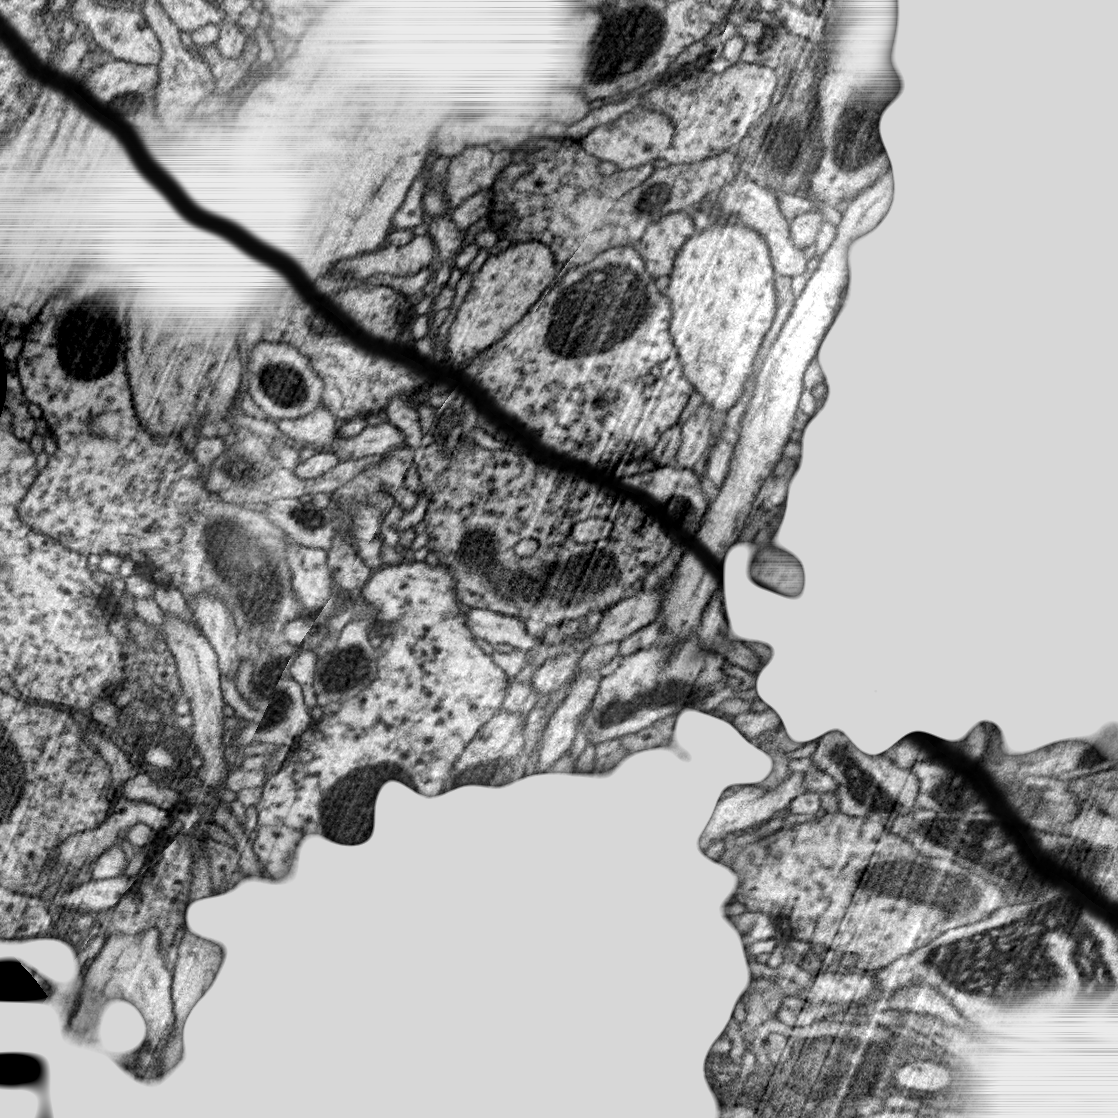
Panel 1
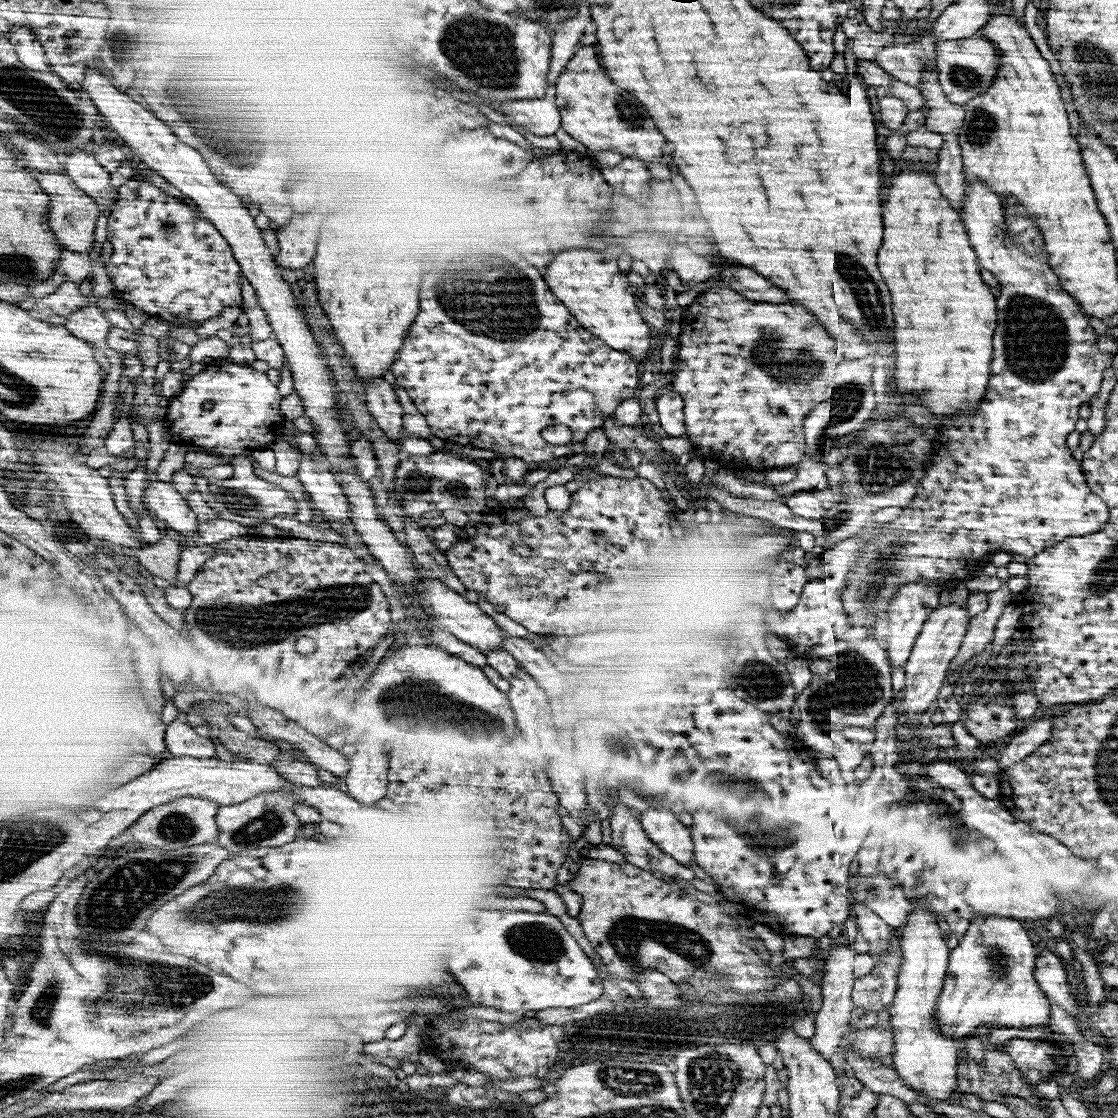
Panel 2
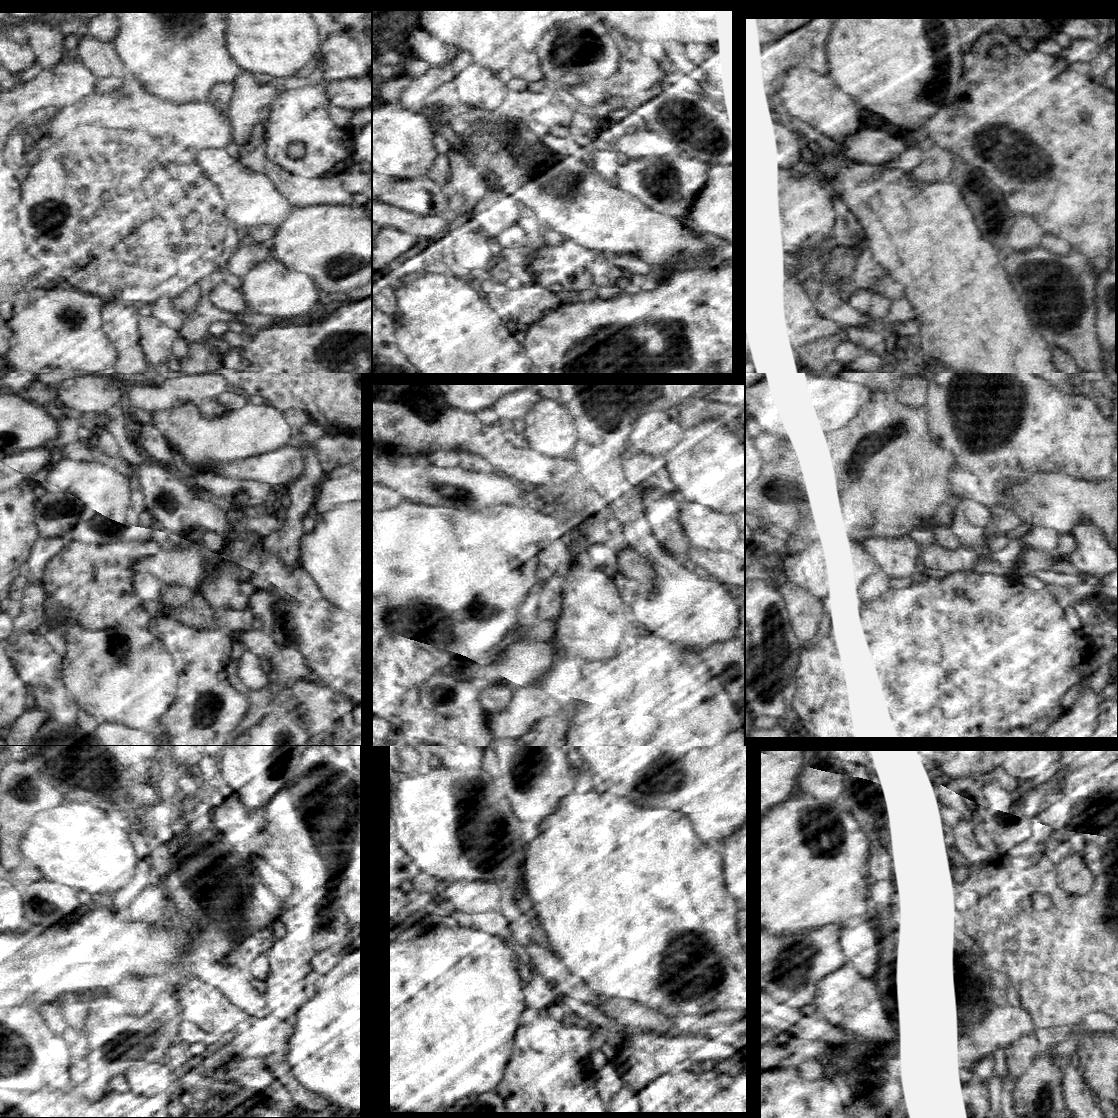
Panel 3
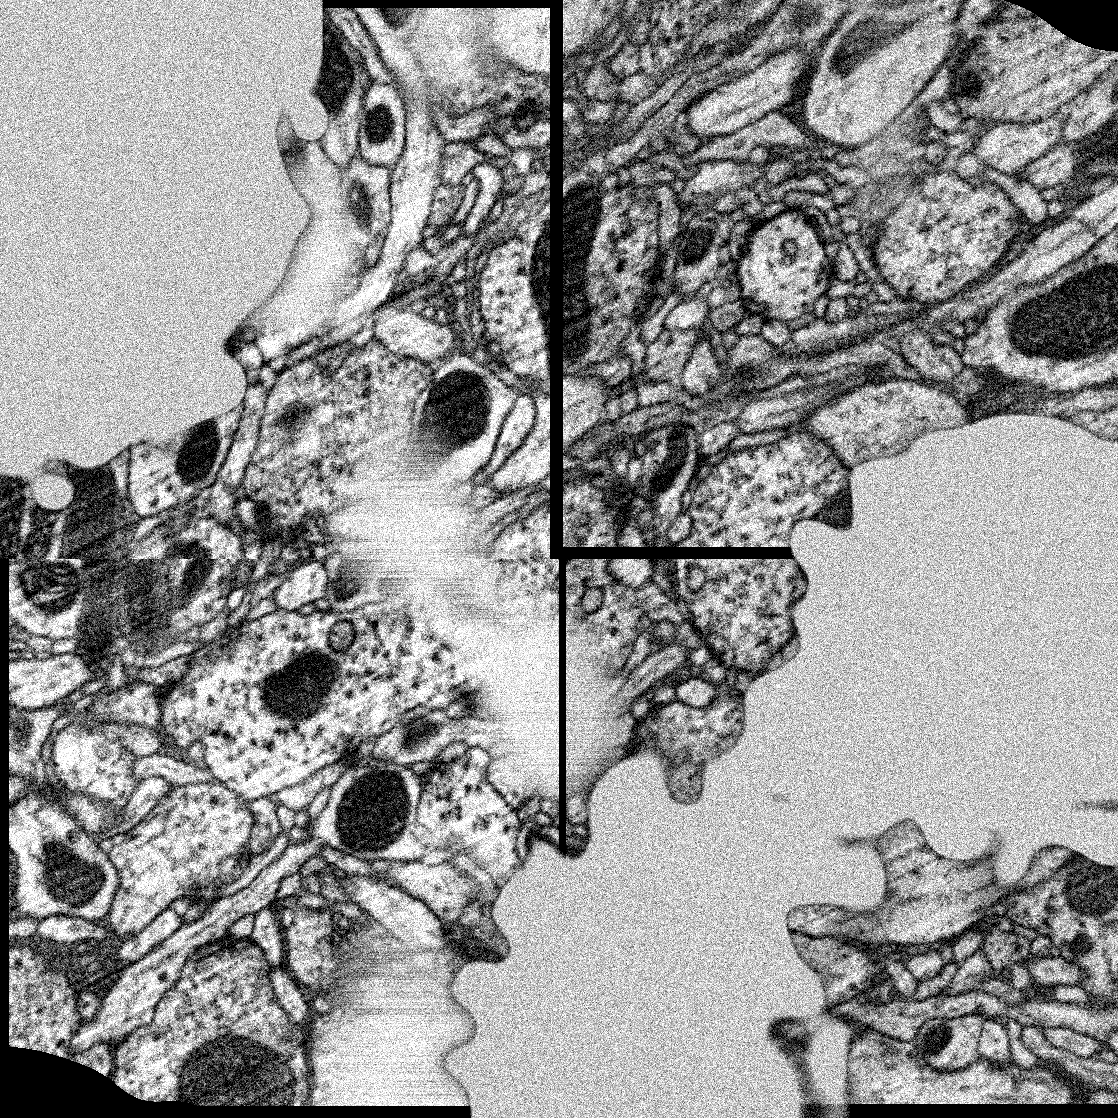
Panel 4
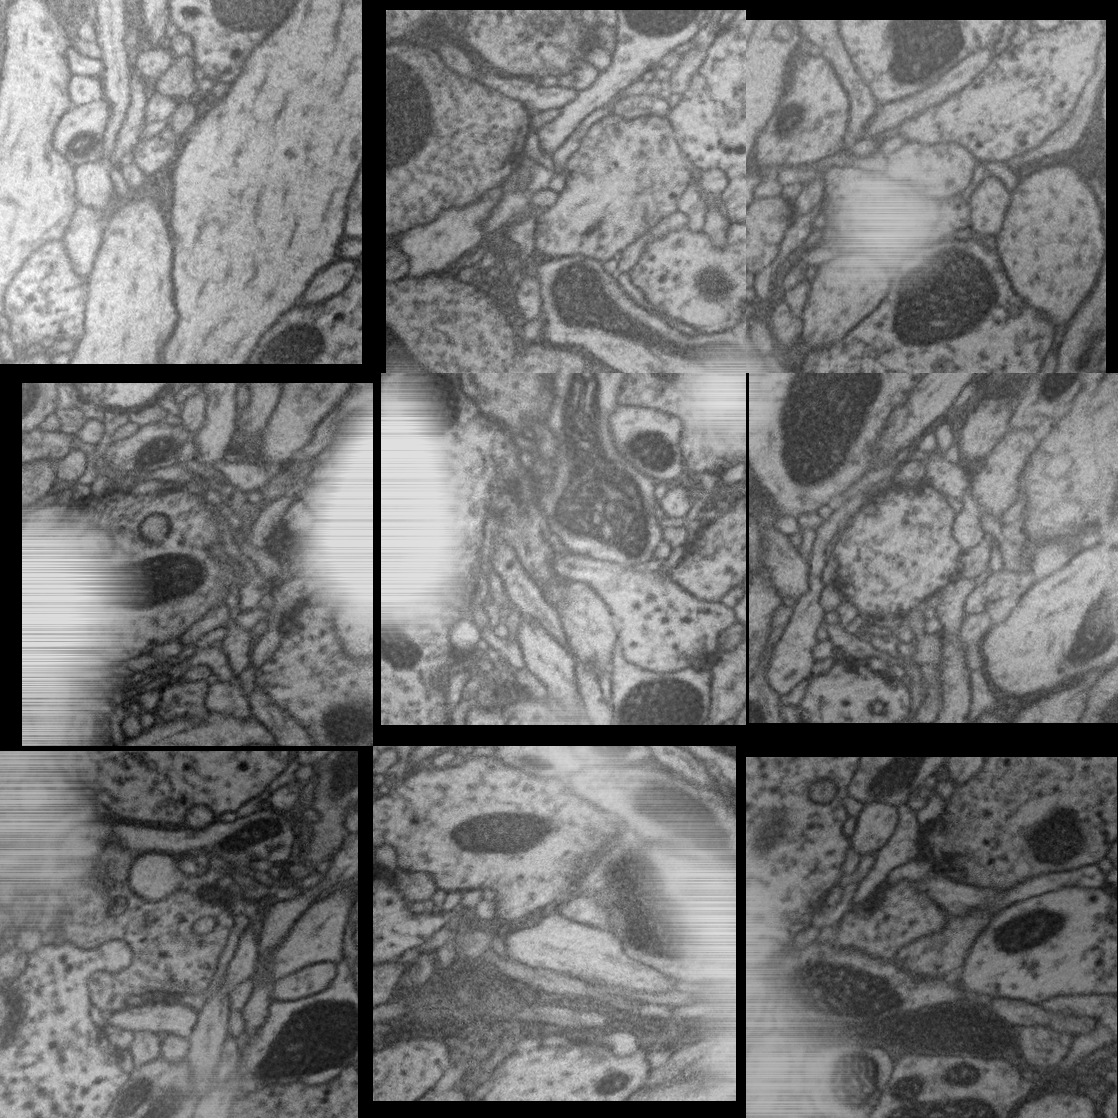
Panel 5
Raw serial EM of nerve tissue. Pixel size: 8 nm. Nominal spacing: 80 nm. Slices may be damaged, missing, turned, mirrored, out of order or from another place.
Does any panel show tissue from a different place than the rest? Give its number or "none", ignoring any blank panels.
3

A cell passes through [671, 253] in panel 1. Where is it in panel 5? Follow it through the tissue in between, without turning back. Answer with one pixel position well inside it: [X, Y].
[987, 202]

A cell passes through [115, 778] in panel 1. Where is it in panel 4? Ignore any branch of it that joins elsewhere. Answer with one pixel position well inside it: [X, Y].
[291, 1001]

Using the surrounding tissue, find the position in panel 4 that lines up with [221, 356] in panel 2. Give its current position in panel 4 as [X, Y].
[838, 268]

